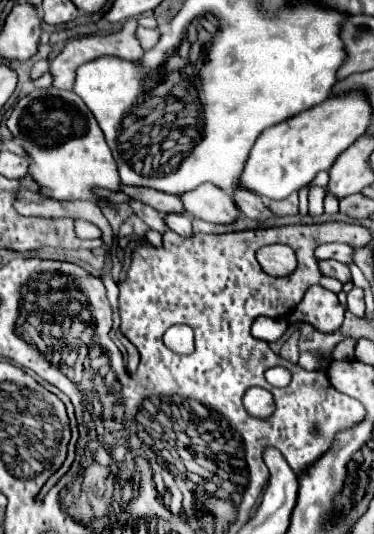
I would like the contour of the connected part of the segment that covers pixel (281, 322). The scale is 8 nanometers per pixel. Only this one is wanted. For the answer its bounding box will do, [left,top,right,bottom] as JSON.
[252,319,286,343]

